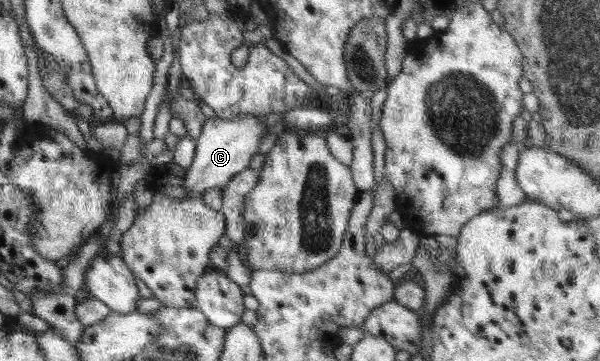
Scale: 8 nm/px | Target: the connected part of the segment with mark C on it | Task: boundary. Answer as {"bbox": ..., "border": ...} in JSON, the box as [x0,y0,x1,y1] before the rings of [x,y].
{"bbox":[183,113,265,199],"border":[[[247,113],[237,115],[232,119],[220,117],[208,118],[201,129],[201,134],[195,145],[195,160],[187,167],[183,184],[187,198],[202,199],[205,191],[212,187],[224,189],[231,179],[249,167],[254,154],[258,152],[258,145],[265,127],[260,124],[259,116]]]}

